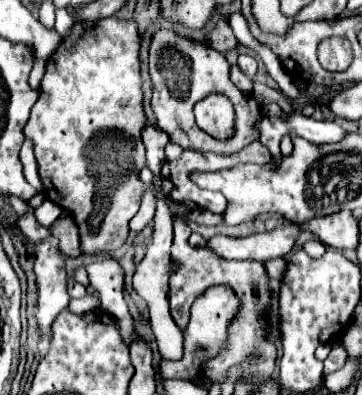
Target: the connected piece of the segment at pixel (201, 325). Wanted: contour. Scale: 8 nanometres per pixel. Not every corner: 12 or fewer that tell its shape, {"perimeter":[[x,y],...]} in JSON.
{"perimeter":[[210,288],[192,306],[184,358],[162,360],[164,378],[190,378],[226,342],[240,308],[230,288]]}

